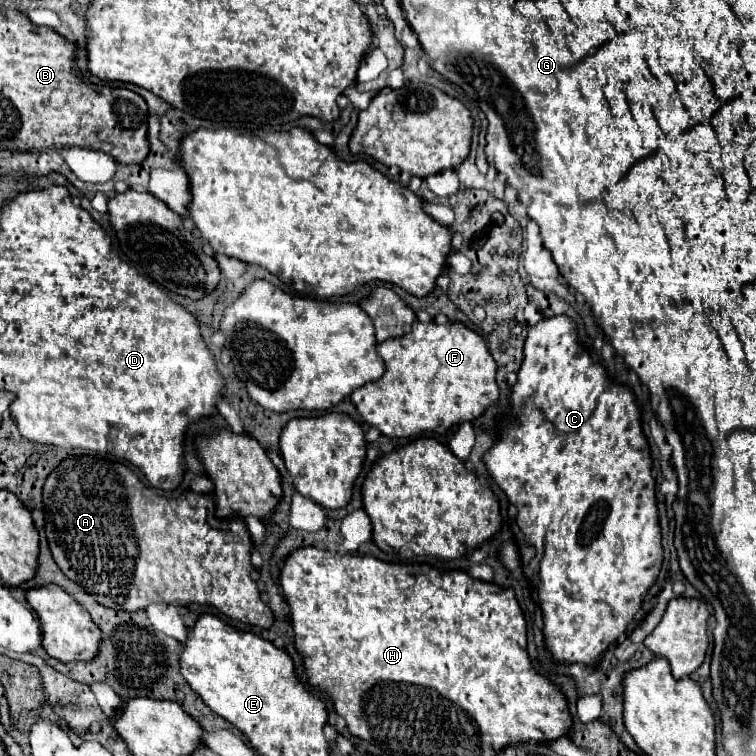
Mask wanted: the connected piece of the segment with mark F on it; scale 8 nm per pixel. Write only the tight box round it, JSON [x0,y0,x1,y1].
[351,320,499,438]

